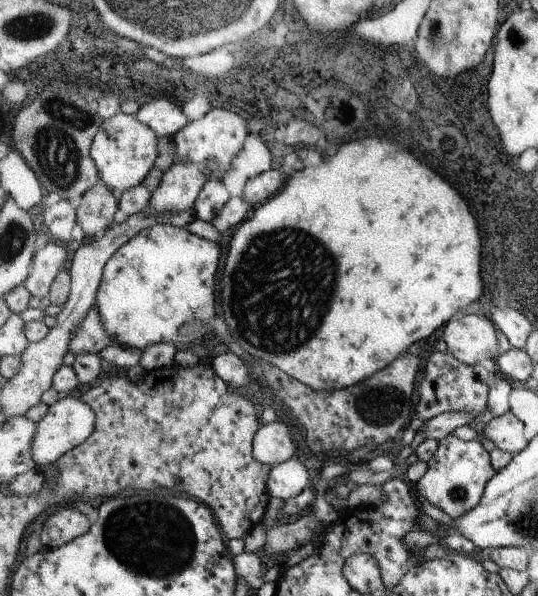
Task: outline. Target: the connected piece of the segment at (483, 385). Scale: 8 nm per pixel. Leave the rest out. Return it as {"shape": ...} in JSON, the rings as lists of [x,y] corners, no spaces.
{"shape":[[[434,351],[423,368],[423,378],[419,384],[419,402],[415,418],[427,421],[445,412],[467,412],[478,426],[487,418],[488,392],[491,374],[481,365],[469,366],[447,353]]]}

